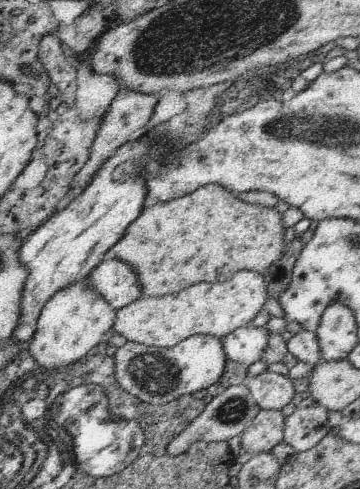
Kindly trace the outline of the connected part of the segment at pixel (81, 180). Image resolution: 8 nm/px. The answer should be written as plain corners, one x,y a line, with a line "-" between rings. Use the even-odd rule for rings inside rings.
126,88
118,89
118,94
116,94
114,100
104,112
100,130
98,130
94,144
92,144
92,148
90,149
88,162
80,168
80,172
74,176
74,180
70,184
72,191
69,193
69,199
89,184
90,180
94,178
94,174
102,168
102,164
109,158
112,158
112,155
116,154
120,146
124,146
126,142
140,138
142,134
146,133
146,126
150,122
152,114
154,114
157,103
157,96
146,96
146,94
140,94
140,92
134,92
134,90
126,90

